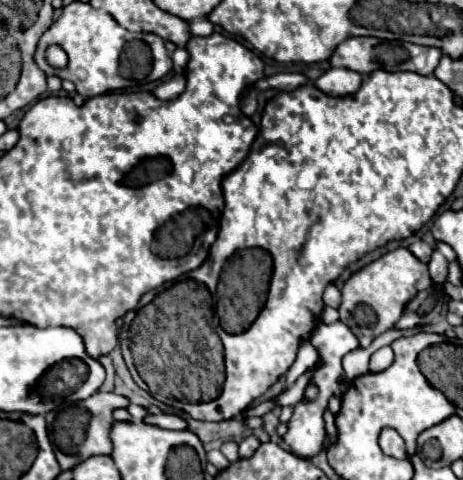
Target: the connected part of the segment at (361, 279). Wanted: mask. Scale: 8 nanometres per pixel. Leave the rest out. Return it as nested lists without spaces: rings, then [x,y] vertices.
[[[397,248],[381,258],[373,260],[365,268],[357,270],[341,288],[341,306],[339,316],[341,322],[345,322],[353,334],[357,336],[361,348],[369,348],[373,338],[383,334],[385,330],[391,330],[399,316],[403,314],[407,302],[421,290],[427,290],[433,286],[433,280],[427,272],[427,266],[419,262],[407,248]]]

